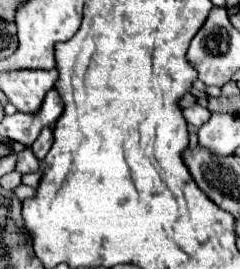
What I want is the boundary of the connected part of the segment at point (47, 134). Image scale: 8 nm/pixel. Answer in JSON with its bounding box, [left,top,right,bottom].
[31,127,53,161]

